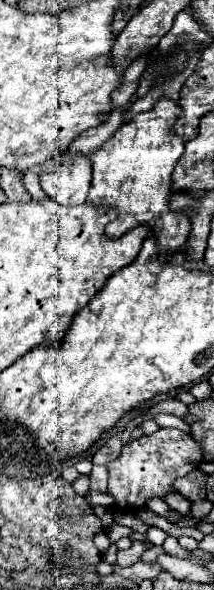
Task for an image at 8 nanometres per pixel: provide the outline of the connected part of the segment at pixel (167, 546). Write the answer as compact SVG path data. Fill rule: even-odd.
M167 537L165 539L165 543L163 543L163 549L165 549L165 553L169 553L169 555L177 555L177 557L187 557L187 553L189 551L185 551L179 543L177 543L177 539L175 537Z

